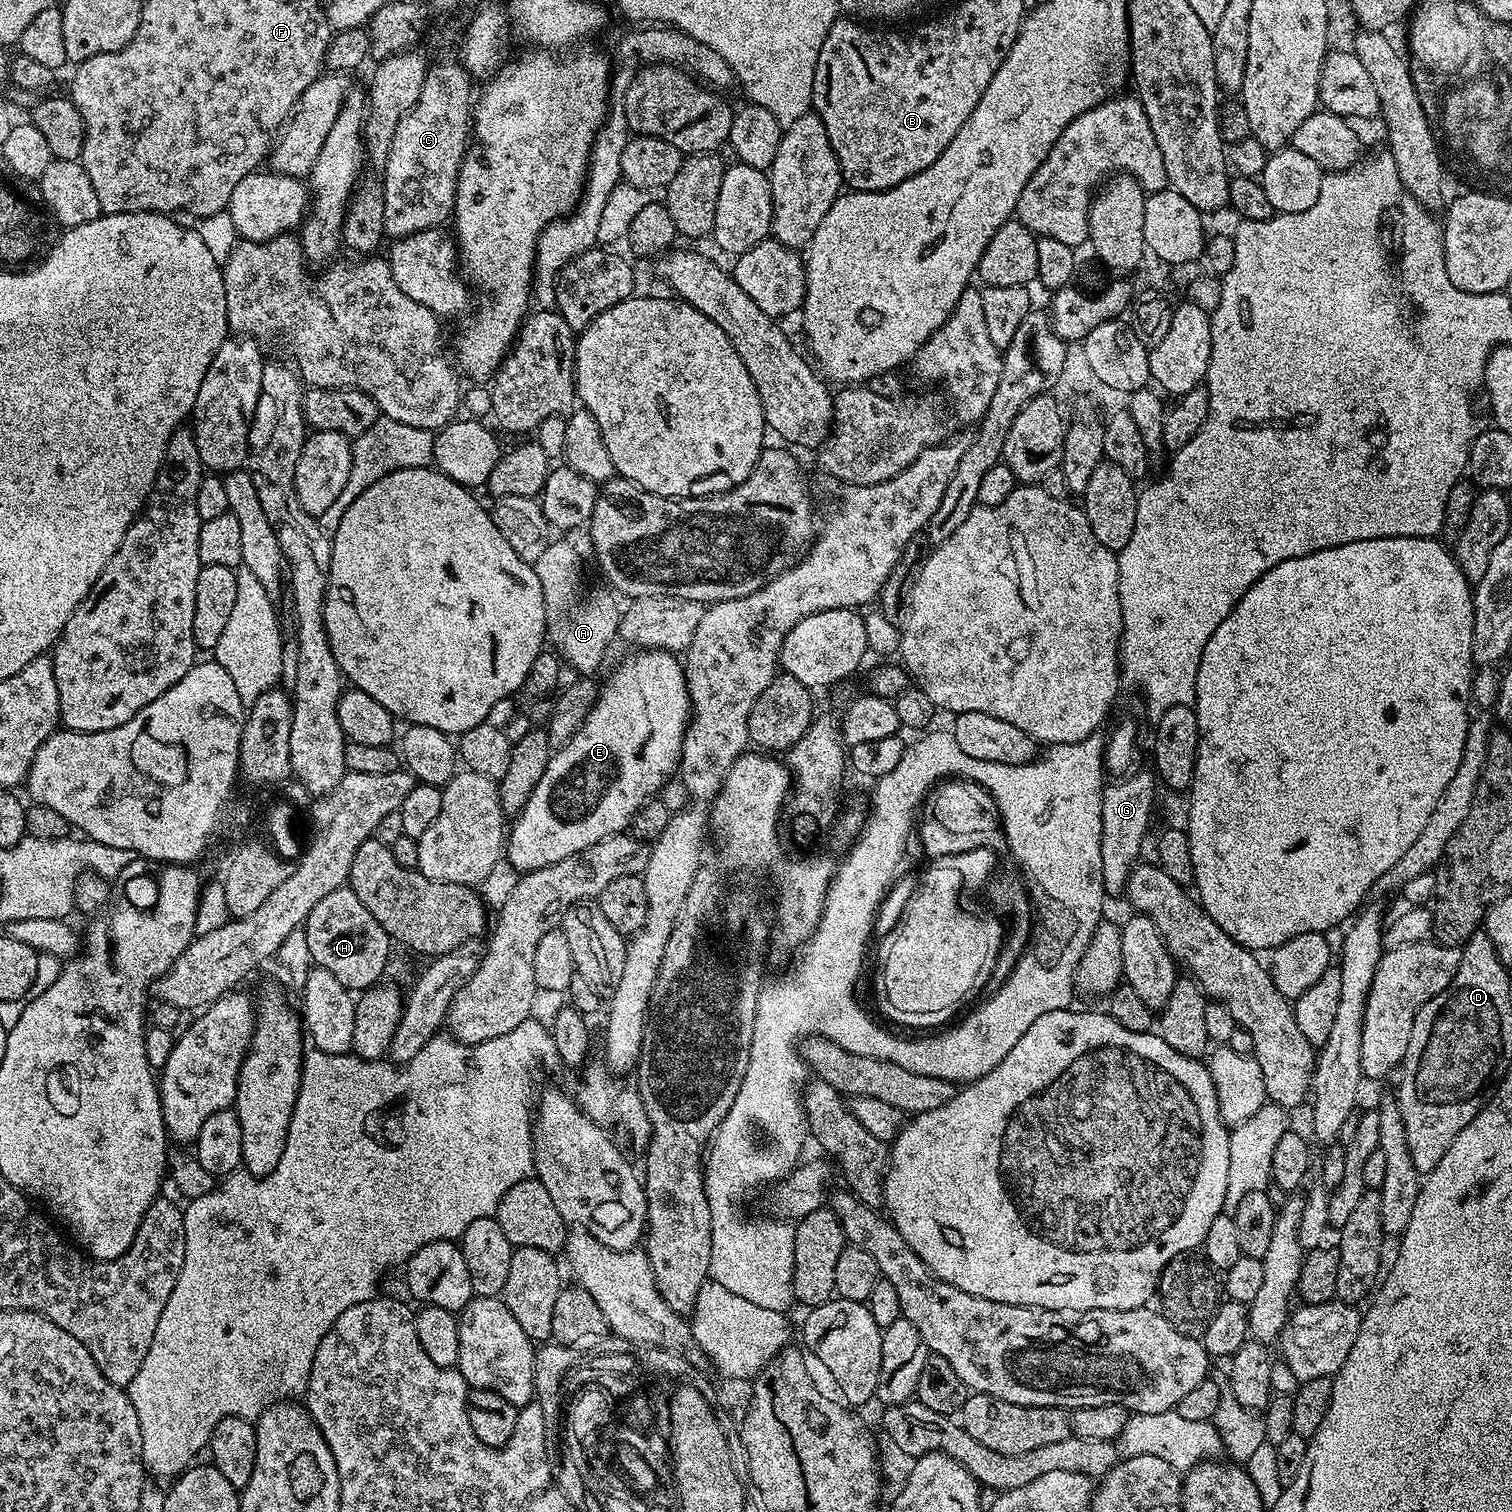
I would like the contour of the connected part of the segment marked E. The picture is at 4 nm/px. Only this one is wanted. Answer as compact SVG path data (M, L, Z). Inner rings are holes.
M649 648L647 650L636 650L631 653L612 673L608 681L599 689L594 706L590 714L586 714L584 725L574 733L570 742L563 744L561 748L555 749L546 766L546 774L542 774L542 782L534 786L530 802L520 811L519 816L511 821L510 831L506 836L506 858L515 866L516 871L523 874L533 872L535 868L550 866L554 862L562 862L562 858L570 858L570 854L578 854L578 850L586 850L586 846L594 846L594 842L602 842L602 838L621 835L631 825L633 816L643 804L647 804L677 775L680 766L680 755L682 754L682 742L688 729L690 719L690 705L688 703L688 683L684 677L683 663L673 653L664 652L660 648Z

